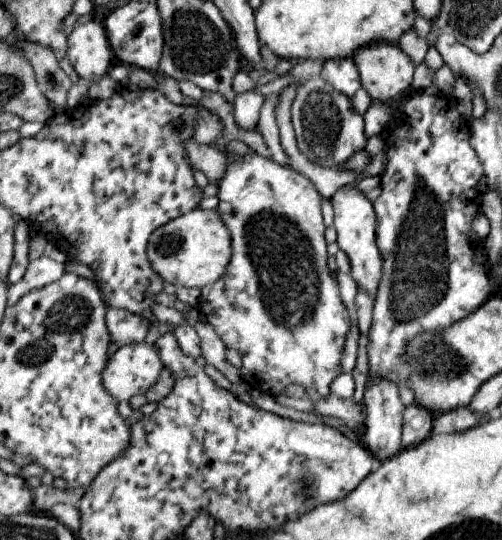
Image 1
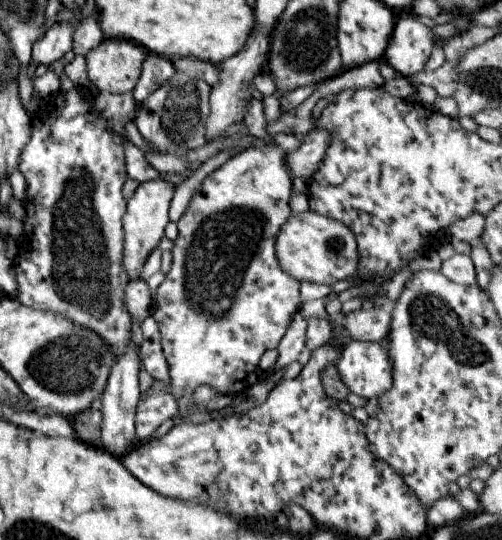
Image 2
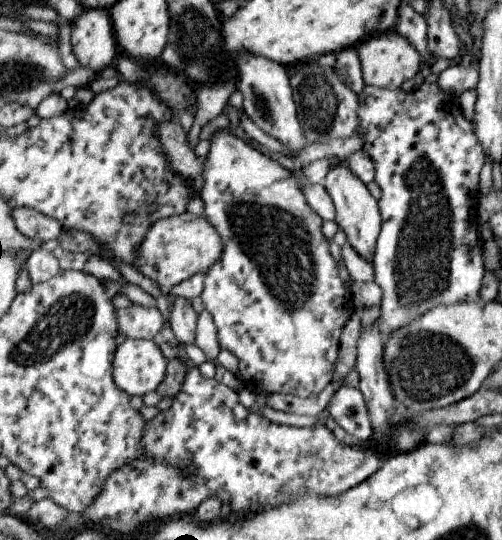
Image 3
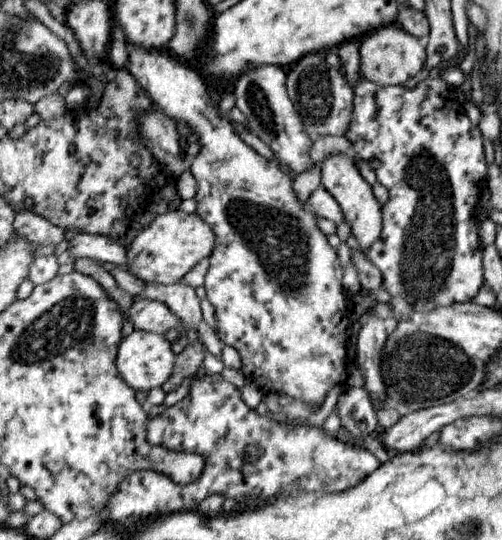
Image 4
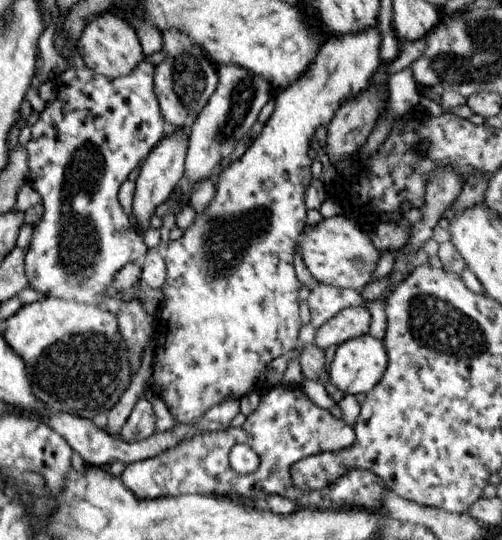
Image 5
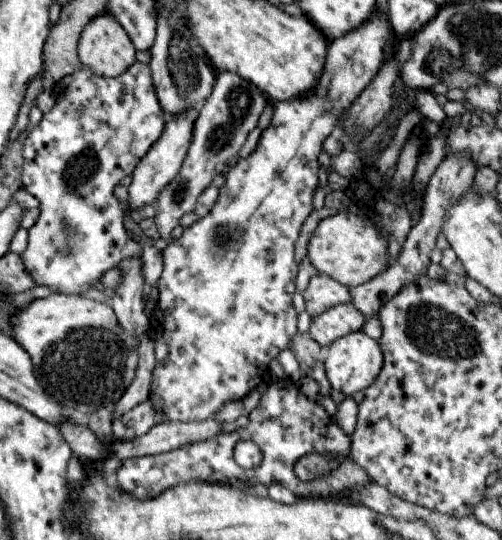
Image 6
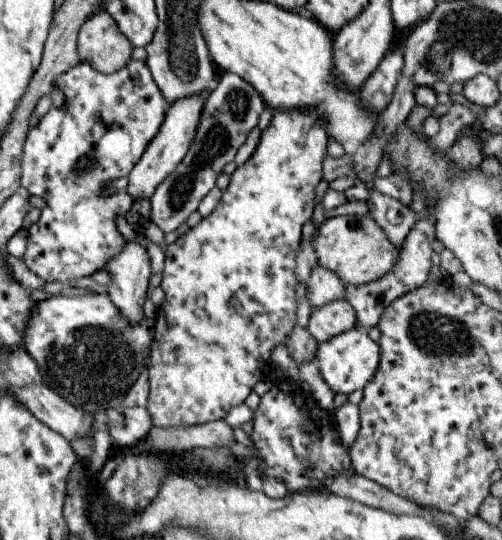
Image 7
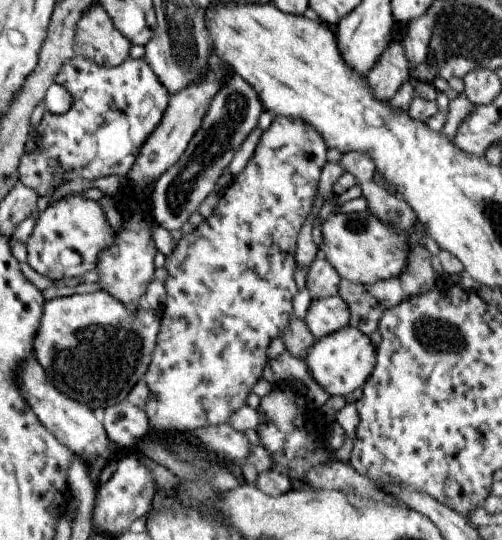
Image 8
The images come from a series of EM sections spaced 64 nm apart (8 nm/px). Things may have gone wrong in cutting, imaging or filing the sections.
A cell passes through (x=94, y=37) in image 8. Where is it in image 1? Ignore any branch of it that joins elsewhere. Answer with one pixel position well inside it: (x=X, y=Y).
(x=384, y=70)

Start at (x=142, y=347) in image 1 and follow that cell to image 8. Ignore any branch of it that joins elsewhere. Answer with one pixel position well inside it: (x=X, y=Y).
(x=341, y=363)

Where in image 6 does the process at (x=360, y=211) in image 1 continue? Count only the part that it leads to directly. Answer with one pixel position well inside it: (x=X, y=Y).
(x=156, y=169)

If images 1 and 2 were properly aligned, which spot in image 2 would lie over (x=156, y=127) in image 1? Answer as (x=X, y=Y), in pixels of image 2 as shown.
(x=345, y=127)

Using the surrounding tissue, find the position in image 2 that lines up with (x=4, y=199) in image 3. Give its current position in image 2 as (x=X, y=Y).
(x=497, y=199)

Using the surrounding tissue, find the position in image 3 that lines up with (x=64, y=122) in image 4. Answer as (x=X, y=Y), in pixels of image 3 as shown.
(x=65, y=119)

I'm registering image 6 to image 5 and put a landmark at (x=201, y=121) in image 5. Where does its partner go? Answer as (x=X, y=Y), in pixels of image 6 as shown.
(x=198, y=123)

